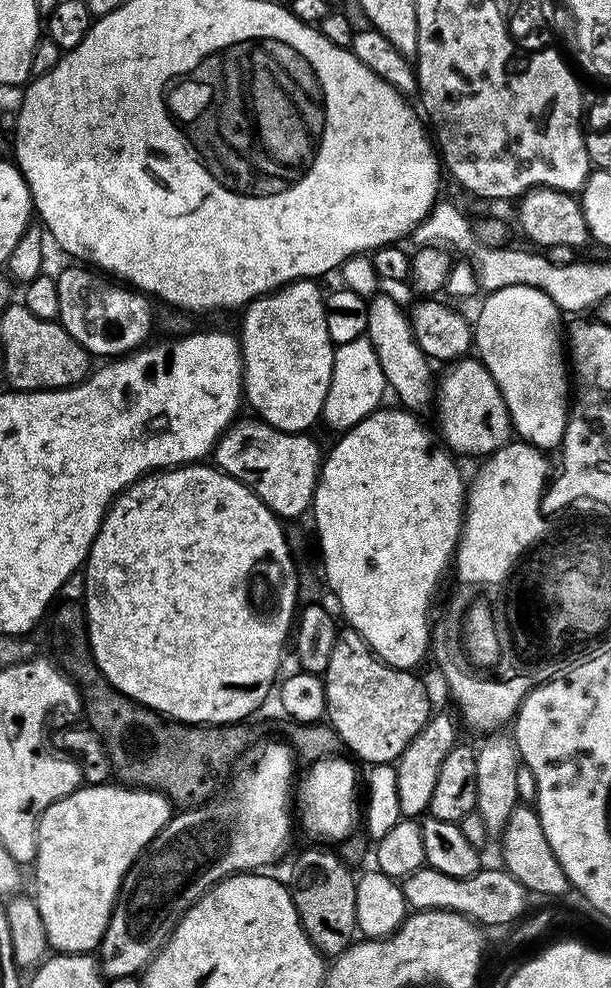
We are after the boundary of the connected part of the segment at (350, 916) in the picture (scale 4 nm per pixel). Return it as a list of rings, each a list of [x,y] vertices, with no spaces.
[[[327,847],[308,848],[292,864],[292,884],[290,891],[292,901],[296,907],[296,913],[300,919],[300,924],[304,928],[304,933],[310,938],[310,942],[325,957],[335,958],[353,943],[354,936],[351,932],[357,929],[355,918],[355,888],[357,877],[352,876],[353,869],[340,859],[335,851],[327,852]]]

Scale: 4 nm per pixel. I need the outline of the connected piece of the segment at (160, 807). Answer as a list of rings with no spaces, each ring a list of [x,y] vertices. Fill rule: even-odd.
[[[116,782],[106,784],[89,784],[81,786],[68,796],[55,800],[41,814],[39,824],[36,827],[36,859],[34,868],[36,868],[36,892],[34,899],[37,904],[38,912],[41,914],[42,924],[45,926],[45,934],[48,939],[49,947],[57,953],[63,954],[83,954],[95,951],[104,937],[104,931],[108,925],[108,919],[112,916],[112,907],[116,905],[116,897],[120,894],[120,887],[124,881],[124,876],[130,870],[130,866],[137,858],[145,846],[168,825],[168,821],[174,815],[174,808],[168,805],[168,800],[164,797],[165,793],[160,790],[153,790],[143,786],[121,786]]]

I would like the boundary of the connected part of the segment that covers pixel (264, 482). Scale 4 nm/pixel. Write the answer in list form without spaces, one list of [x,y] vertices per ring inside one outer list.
[[[259,418],[252,420],[237,419],[224,431],[224,435],[216,441],[214,449],[215,467],[227,476],[232,476],[238,482],[246,485],[267,508],[276,513],[277,517],[300,516],[307,513],[312,506],[312,497],[316,494],[316,482],[322,463],[322,448],[311,440],[311,435],[298,432],[280,432],[271,428]]]

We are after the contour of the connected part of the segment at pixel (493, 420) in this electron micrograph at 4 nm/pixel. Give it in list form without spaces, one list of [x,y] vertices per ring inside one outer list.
[[[461,358],[445,367],[448,369],[441,380],[439,377],[434,392],[434,415],[440,427],[439,439],[447,451],[457,457],[487,458],[513,439],[512,419],[510,410],[506,410],[506,398],[502,398],[493,369],[491,372],[486,365],[472,359]]]

